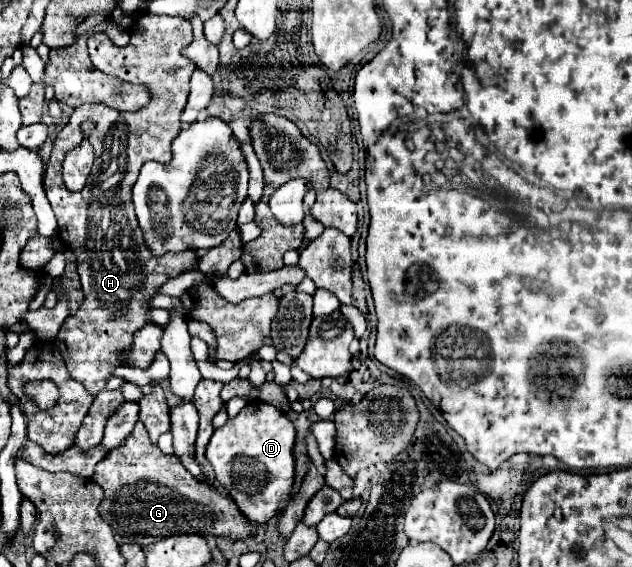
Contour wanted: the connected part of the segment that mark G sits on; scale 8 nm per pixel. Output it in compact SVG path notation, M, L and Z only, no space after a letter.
M138 421L132 435L116 447L116 451L108 451L106 457L96 465L96 473L92 477L104 489L104 501L100 503L100 515L120 537L134 537L134 535L152 535L152 537L170 537L170 535L184 535L196 533L202 537L230 537L230 539L244 539L254 533L256 525L250 523L236 503L222 495L218 489L206 485L204 481L196 481L184 465L174 457L166 455L148 439L146 427Z

